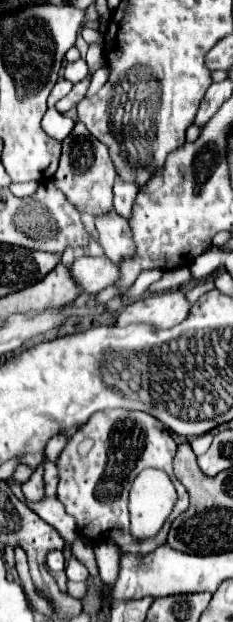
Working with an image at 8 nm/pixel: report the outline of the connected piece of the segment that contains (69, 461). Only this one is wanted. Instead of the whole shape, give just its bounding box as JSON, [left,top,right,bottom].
[56,410,188,554]

